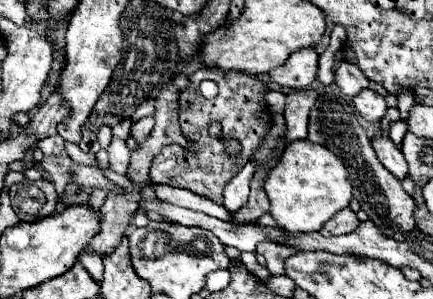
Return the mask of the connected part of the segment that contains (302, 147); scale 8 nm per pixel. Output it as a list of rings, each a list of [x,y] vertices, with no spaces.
[[[293,140],[285,146],[275,168],[265,178],[265,192],[271,202],[269,214],[287,232],[317,232],[339,210],[349,206],[351,180],[343,162],[327,148],[309,140]]]

